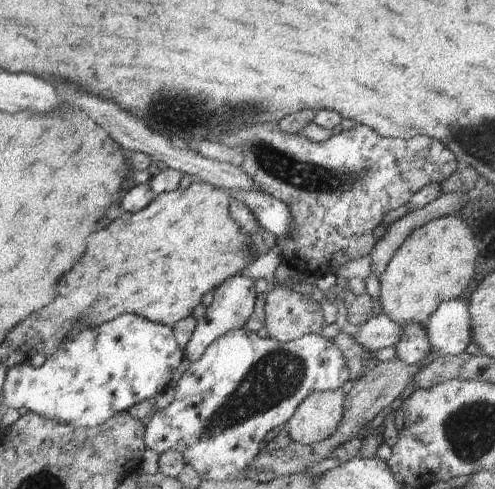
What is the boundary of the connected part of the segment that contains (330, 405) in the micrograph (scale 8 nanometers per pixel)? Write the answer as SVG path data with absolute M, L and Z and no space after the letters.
M342 389L311 393L287 421L285 432L302 445L328 439L343 419L345 396Z

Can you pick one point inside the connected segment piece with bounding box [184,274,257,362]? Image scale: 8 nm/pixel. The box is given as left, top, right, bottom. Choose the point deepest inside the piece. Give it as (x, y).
(233, 302)

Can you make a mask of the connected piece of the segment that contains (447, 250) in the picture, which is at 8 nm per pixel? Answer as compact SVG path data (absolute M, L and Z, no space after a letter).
M457 215L432 220L414 230L379 276L382 314L400 325L424 325L442 302L463 297L475 278L478 256L471 229Z

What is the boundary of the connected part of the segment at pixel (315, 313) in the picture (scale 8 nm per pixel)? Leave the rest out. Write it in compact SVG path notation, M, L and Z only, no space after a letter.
M278 286L268 293L265 305L265 327L270 339L280 343L288 343L310 333L321 334L326 328L323 322L319 304L308 296L297 294L285 286Z

